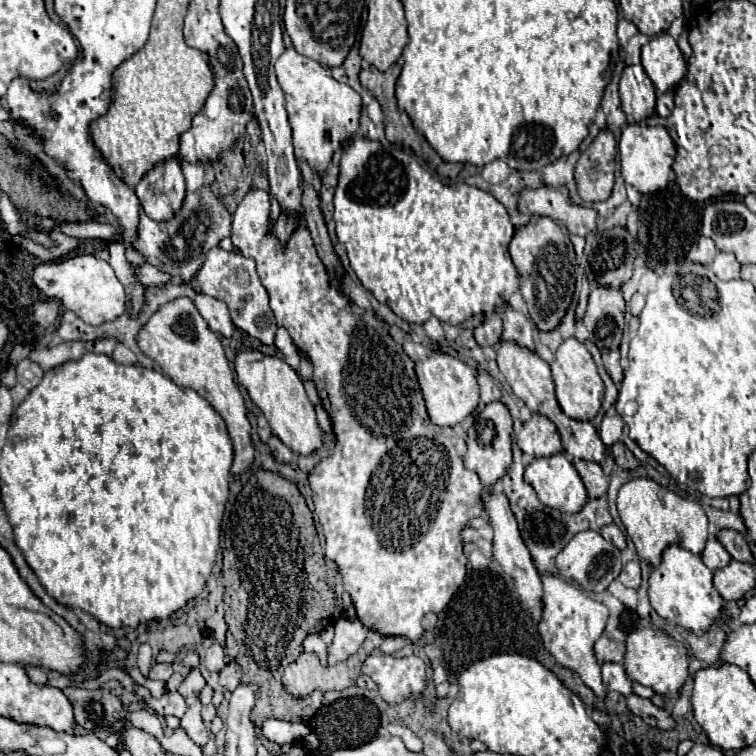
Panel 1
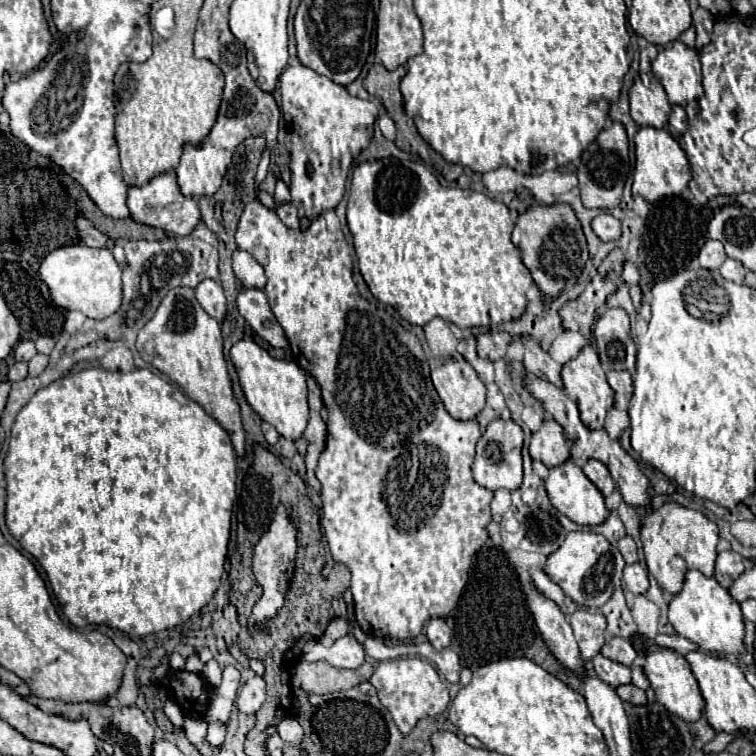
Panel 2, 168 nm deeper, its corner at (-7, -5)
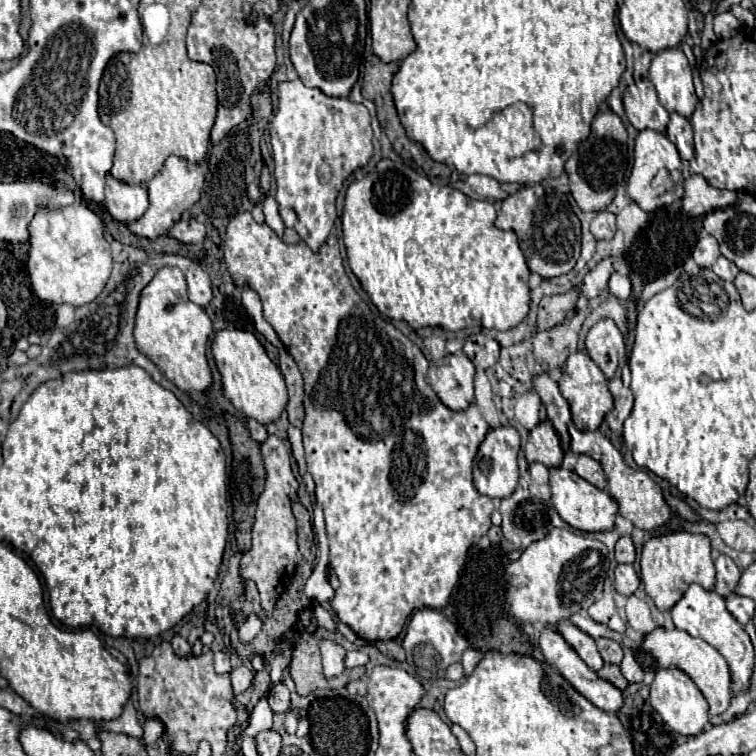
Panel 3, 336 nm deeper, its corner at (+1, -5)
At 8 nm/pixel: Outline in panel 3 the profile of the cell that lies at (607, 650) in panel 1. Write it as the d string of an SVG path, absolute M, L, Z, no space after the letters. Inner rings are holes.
M600 637L600 639L596 639L596 645L598 645L598 651L600 651L600 657L606 663L620 665L620 661L622 661L622 647L616 641L606 639L606 637Z

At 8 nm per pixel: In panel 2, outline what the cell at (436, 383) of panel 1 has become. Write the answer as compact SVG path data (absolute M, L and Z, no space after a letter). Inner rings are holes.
M450 359L434 369L432 383L454 419L470 421L484 409L486 387L464 359Z

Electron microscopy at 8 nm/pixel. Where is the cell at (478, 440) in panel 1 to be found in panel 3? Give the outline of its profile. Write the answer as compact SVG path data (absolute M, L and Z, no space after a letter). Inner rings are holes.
M514 427L490 429L474 459L474 487L490 499L510 497L518 485L518 465L516 465L518 451L520 451L520 435Z

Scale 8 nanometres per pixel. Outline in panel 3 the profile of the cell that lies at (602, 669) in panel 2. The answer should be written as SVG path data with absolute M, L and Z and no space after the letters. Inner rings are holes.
M566 621L556 625L556 631L564 637L564 641L568 641L568 645L580 655L580 659L590 669L598 671L604 665L604 661L602 661L602 657L600 657L600 653L596 649L596 643L594 643L594 639L588 633L580 631L576 625L566 625Z

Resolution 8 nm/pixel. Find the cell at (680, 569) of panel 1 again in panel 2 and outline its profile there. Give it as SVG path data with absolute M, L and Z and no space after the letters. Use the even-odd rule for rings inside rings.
M690 569L684 573L684 585L680 593L672 595L668 603L668 621L678 635L696 643L702 651L718 651L726 655L738 655L744 651L744 621L740 605L714 577L706 577L700 571Z

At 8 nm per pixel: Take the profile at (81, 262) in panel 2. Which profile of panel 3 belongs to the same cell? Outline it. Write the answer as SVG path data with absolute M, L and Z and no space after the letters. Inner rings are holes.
M74 203L60 209L40 207L30 221L30 251L28 251L28 275L34 293L50 303L70 303L74 307L94 301L104 289L110 271L112 257L110 245L104 239L102 219L86 207L86 203Z

